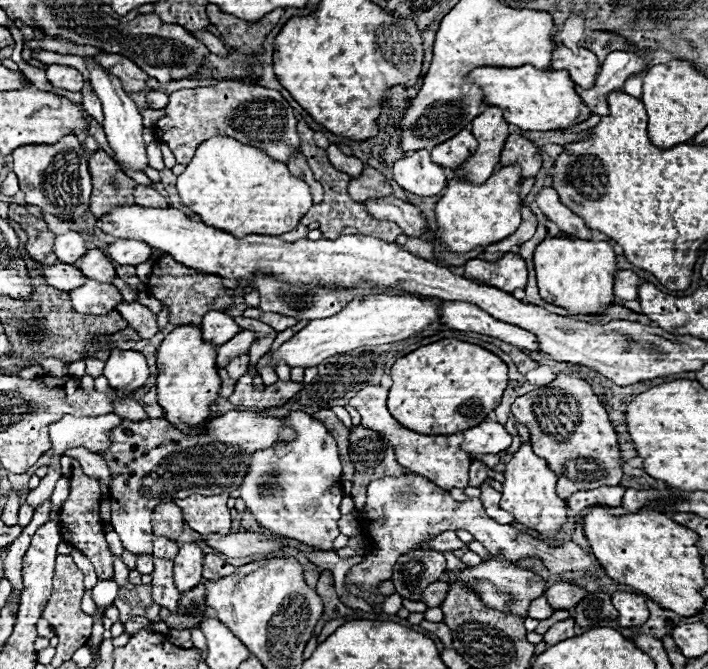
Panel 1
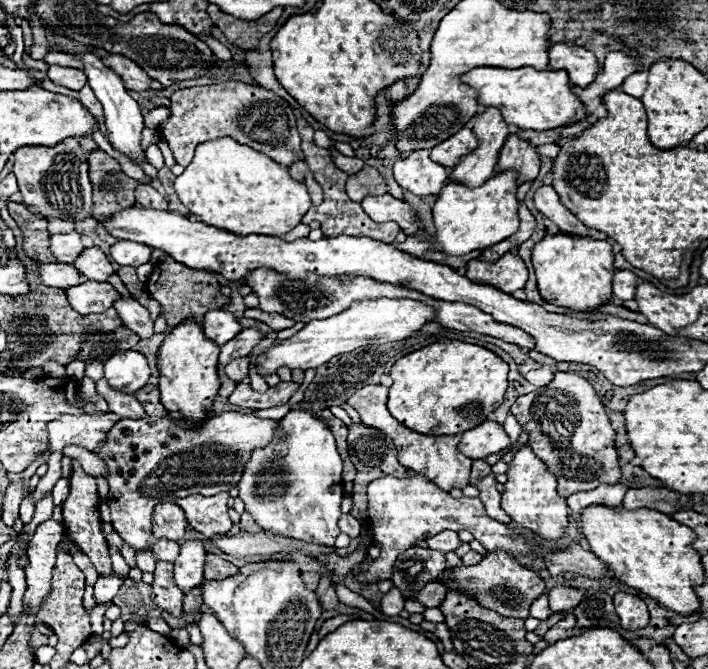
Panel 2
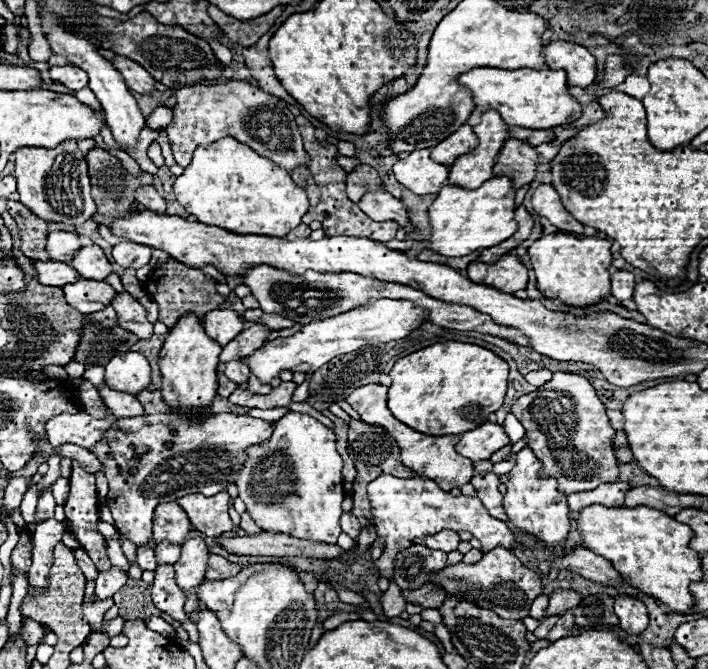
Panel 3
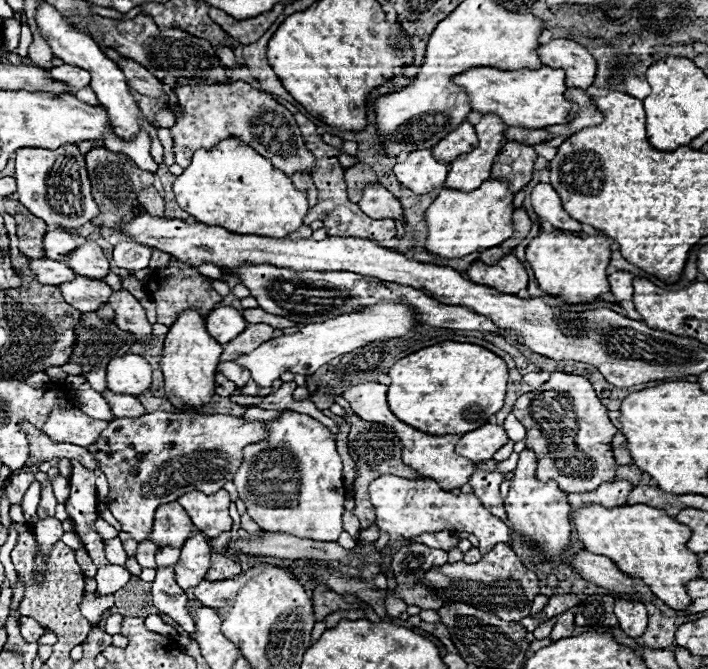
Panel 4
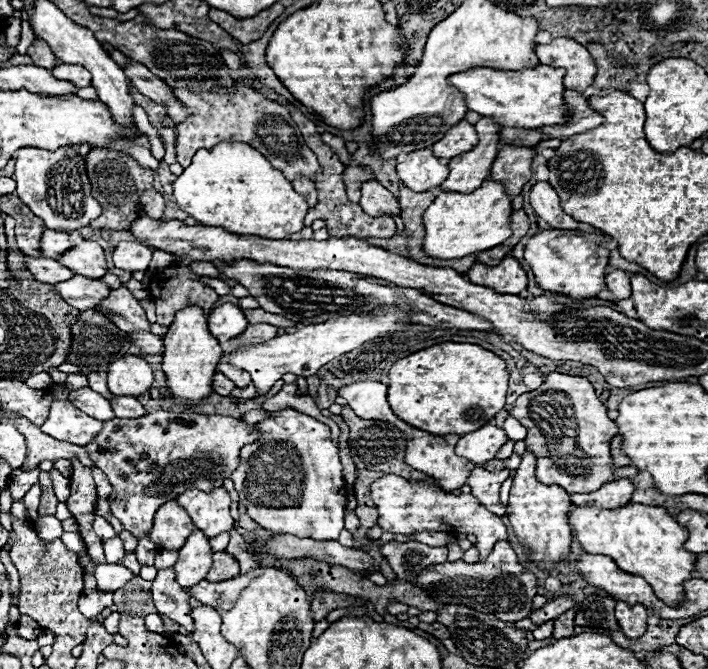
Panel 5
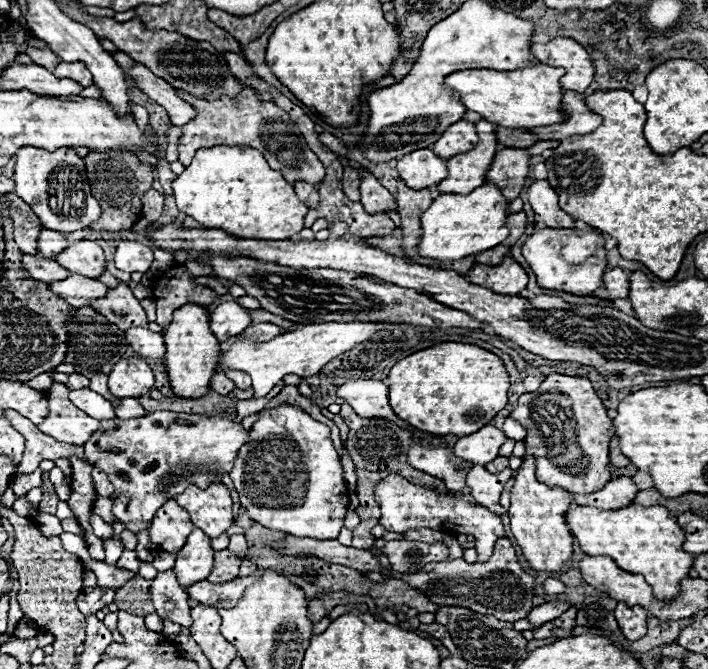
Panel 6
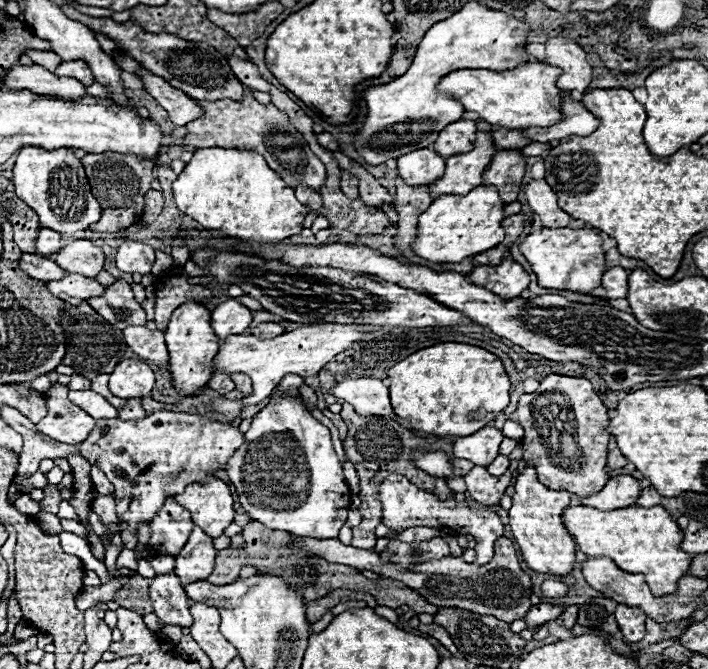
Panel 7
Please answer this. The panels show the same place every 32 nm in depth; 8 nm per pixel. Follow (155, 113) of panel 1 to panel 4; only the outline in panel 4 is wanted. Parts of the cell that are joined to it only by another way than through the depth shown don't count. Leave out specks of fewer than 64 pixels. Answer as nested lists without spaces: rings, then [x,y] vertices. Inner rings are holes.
[[[164,108],[164,110],[160,110],[158,114],[156,114],[156,120],[151,122],[151,125],[155,128],[171,128],[175,124],[175,117],[168,110],[168,108]]]

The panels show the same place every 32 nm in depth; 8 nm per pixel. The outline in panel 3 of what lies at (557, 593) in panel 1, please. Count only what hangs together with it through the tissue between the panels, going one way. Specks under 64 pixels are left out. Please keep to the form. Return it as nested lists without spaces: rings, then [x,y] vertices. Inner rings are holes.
[[[556,590],[550,594],[550,604],[546,608],[546,618],[554,616],[554,614],[562,614],[574,606],[578,606],[580,602],[580,594],[572,592],[572,590]]]

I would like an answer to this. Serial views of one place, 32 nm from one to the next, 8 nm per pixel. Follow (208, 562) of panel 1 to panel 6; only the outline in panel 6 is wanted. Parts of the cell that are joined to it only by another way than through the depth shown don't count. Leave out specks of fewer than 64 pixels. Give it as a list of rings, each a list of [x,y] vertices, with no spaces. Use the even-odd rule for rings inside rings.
[[[230,550],[216,552],[216,556],[214,556],[214,568],[212,568],[212,572],[210,572],[210,576],[206,580],[214,582],[214,584],[230,582],[230,580],[238,578],[240,564],[242,564],[242,558],[238,558],[234,552],[230,552]]]

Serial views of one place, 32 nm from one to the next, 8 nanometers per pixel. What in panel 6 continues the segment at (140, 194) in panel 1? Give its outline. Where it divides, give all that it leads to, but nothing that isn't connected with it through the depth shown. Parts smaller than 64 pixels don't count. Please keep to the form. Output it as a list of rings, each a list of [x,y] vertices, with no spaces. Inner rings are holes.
[[[150,188],[150,190],[142,196],[142,204],[144,204],[144,218],[150,220],[150,222],[154,222],[154,220],[158,220],[158,216],[162,214],[164,196],[162,196],[158,190]]]

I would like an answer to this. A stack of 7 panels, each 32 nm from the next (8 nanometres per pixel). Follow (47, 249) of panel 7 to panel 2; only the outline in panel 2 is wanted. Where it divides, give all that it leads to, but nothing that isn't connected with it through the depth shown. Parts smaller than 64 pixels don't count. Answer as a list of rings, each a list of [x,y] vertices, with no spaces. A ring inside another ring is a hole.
[[[68,232],[68,234],[52,234],[50,236],[50,252],[54,254],[56,262],[66,262],[72,264],[74,258],[84,250],[82,238],[78,232]]]

